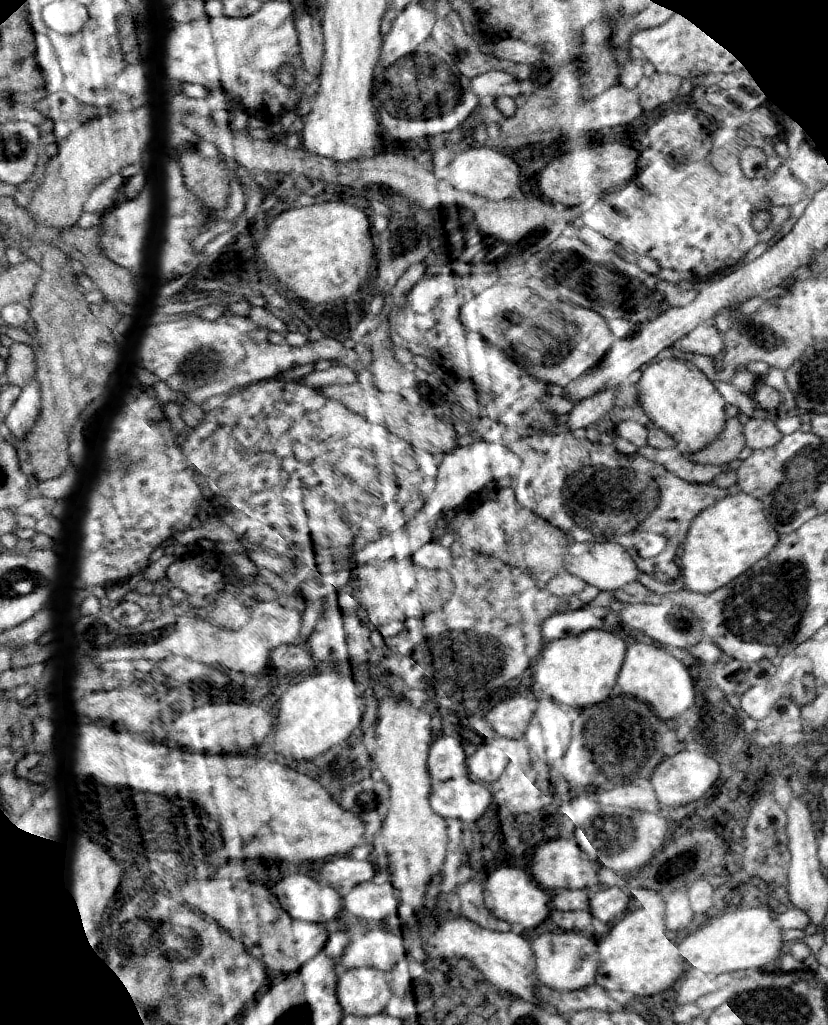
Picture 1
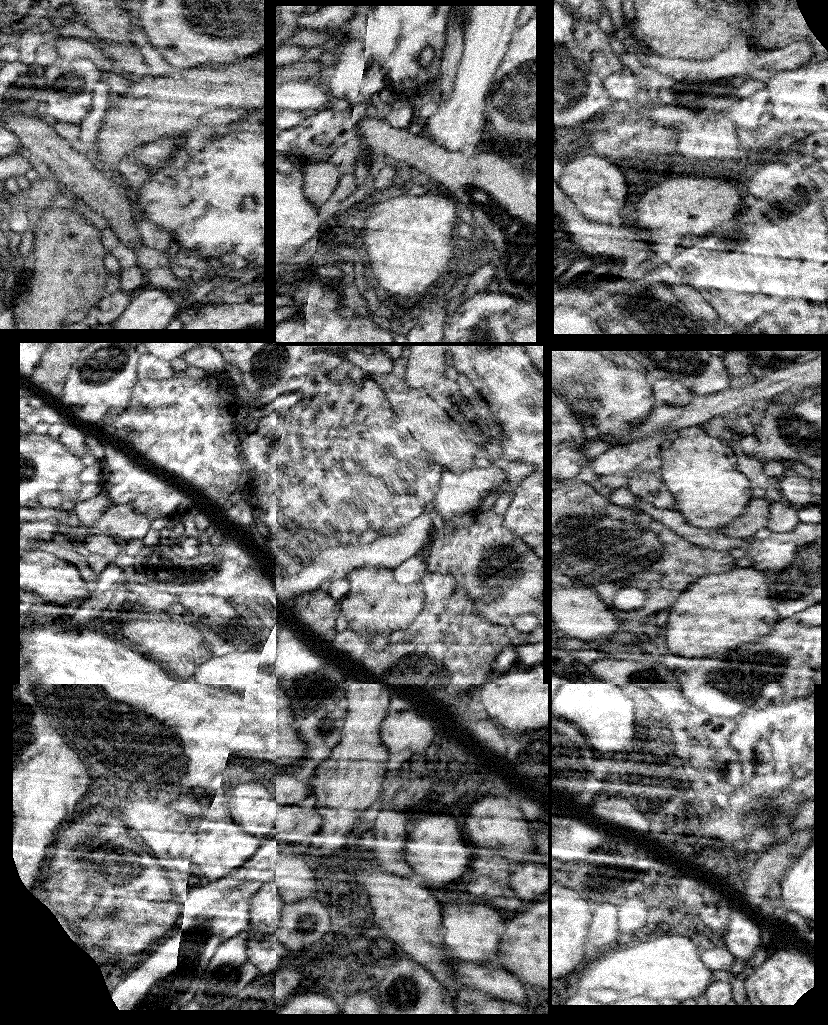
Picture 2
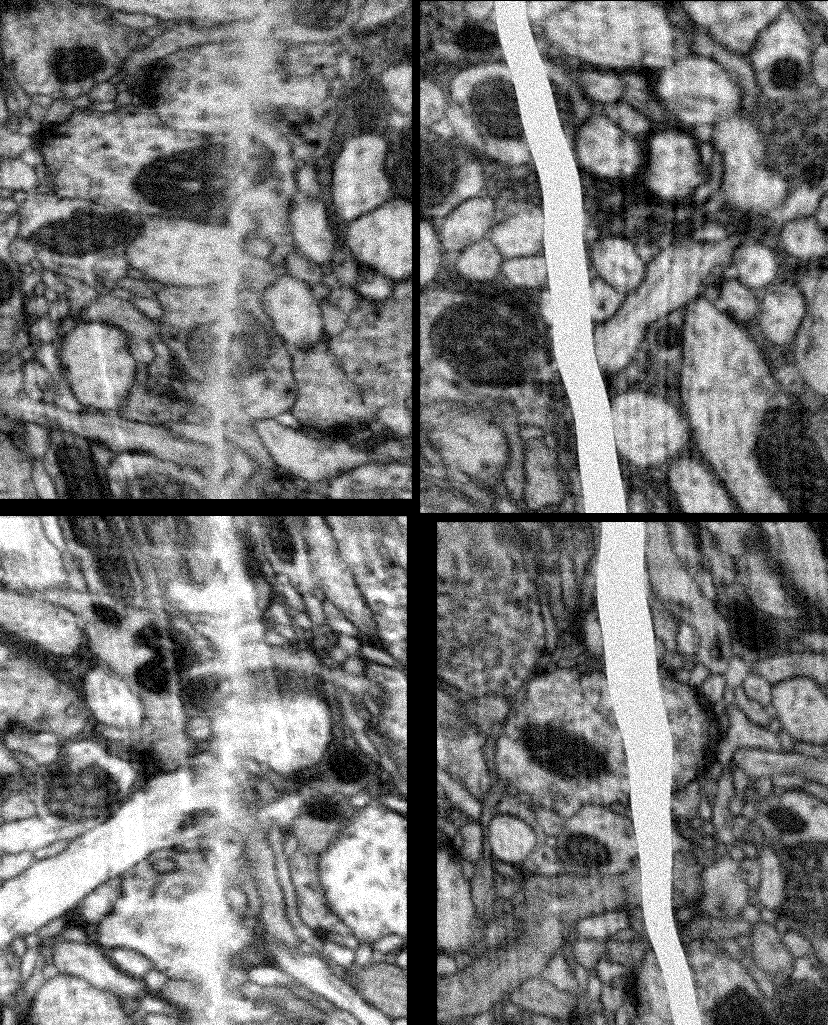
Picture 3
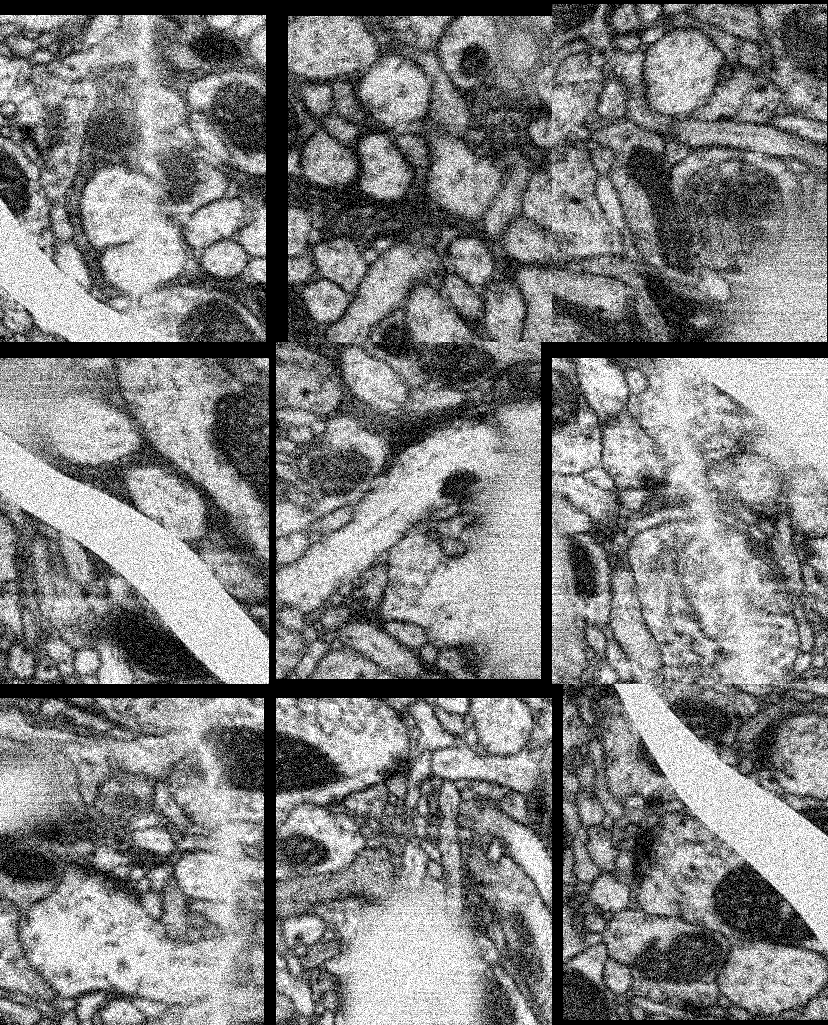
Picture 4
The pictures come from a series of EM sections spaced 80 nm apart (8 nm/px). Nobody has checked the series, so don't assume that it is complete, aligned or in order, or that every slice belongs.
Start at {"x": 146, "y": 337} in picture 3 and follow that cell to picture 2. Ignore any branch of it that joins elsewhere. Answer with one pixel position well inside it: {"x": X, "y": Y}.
{"x": 755, "y": 518}

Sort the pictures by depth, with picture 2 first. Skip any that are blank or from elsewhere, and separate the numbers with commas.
2, 1, 3, 4

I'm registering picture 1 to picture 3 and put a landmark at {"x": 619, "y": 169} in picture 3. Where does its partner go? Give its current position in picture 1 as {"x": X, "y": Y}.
{"x": 534, "y": 859}

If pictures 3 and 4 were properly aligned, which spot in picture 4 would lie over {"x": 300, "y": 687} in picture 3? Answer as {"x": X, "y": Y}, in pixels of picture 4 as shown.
{"x": 2, "y": 749}

